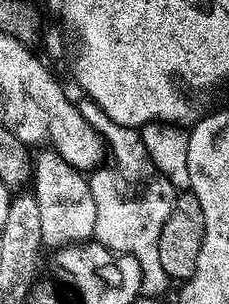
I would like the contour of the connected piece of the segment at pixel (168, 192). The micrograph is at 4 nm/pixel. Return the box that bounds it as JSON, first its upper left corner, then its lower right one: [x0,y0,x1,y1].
[76,97,176,274]

